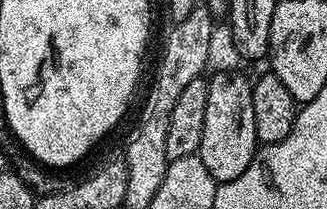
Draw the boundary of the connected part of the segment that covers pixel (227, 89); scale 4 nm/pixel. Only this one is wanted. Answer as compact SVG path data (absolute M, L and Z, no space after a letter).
M220 71L216 76L208 79L206 93L206 121L202 125L202 141L199 156L202 165L210 169L210 177L214 177L217 184L234 181L234 177L242 177L246 173L246 165L255 157L258 150L256 134L254 133L254 97L252 96L253 80L247 79L240 71Z

